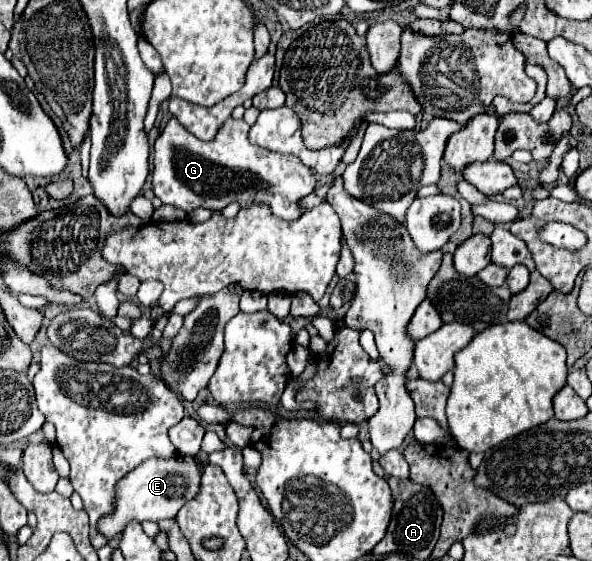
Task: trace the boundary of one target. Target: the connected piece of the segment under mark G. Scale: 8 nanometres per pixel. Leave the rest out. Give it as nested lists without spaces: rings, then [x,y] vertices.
[[[171,119],[153,145],[155,159],[151,183],[155,195],[165,205],[173,205],[187,213],[197,207],[219,211],[231,201],[239,201],[243,209],[253,203],[267,203],[277,217],[285,221],[299,219],[303,215],[299,201],[315,189],[311,169],[293,155],[273,153],[249,143],[247,133],[249,125],[243,119],[227,119],[213,141],[201,141],[185,131],[177,119]]]

